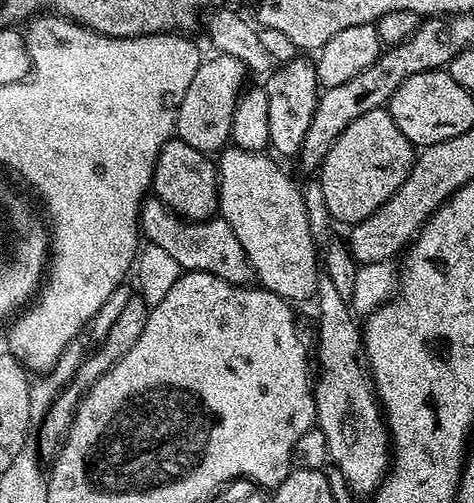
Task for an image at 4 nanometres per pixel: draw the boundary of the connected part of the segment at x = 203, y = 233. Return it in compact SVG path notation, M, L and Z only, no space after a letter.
M149 196L141 204L139 230L148 245L163 248L163 252L172 256L182 271L207 272L236 286L247 286L254 281L255 275L247 260L247 252L243 252L243 244L239 244L235 231L225 218L214 216L203 222L190 222L174 214L159 199Z

